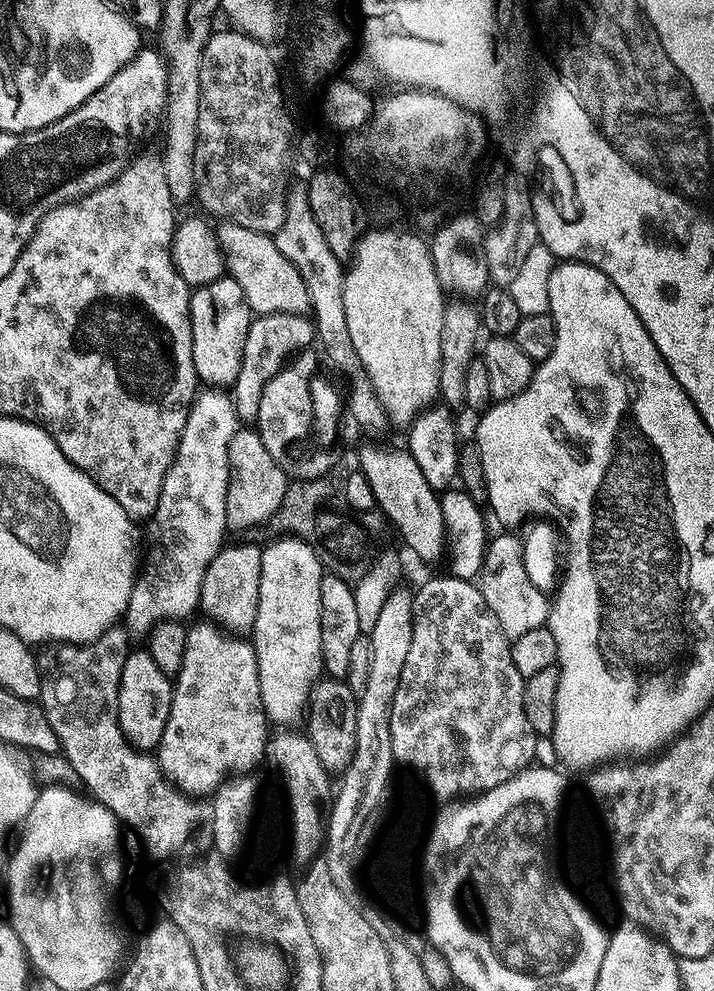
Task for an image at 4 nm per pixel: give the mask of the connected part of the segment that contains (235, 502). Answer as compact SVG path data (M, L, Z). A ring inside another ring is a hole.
M248 426L241 427L230 444L228 459L226 522L229 529L267 525L269 518L278 510L278 506L282 506L282 498L286 498L286 490L290 483L288 475L281 464L270 458L270 450L262 446L259 432Z

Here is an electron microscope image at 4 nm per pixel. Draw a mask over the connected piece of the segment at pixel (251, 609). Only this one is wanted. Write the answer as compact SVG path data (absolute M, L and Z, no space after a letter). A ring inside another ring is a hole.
M225 543L202 578L200 608L205 615L234 634L251 633L258 618L258 586L262 582L262 548L256 544Z

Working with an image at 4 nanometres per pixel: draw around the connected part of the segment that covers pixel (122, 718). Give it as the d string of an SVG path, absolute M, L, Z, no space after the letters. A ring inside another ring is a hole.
M129 651L126 666L122 666L122 682L118 686L118 722L122 726L122 734L135 748L159 749L162 730L166 730L166 718L170 718L172 686L173 681L166 674L162 674L162 670L158 670L158 665L154 663L154 658L150 658L148 651Z

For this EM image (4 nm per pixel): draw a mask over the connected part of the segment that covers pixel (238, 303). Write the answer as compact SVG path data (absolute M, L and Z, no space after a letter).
M225 274L214 282L199 285L189 295L190 322L192 323L192 349L197 377L208 386L231 386L238 378L242 366L242 346L250 330L254 313L242 294L242 286Z

